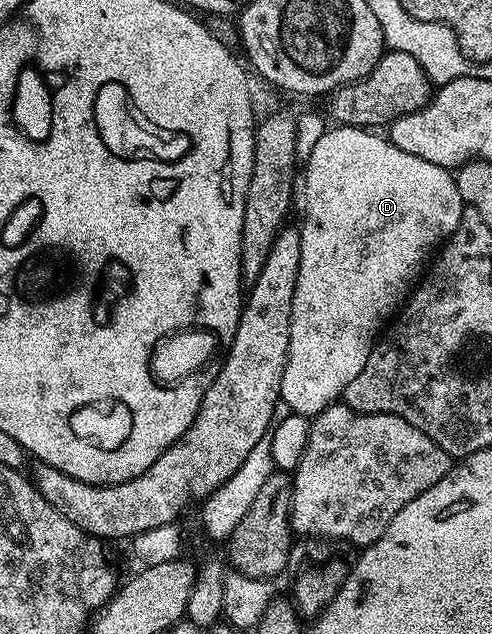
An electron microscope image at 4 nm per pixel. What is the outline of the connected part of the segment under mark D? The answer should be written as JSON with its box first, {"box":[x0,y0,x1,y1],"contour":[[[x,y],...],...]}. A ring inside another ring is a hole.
{"box":[279,125,465,416],"contour":[[[332,125],[323,133],[321,140],[317,140],[317,144],[313,144],[311,155],[305,160],[307,171],[304,174],[302,171],[301,174],[303,222],[301,221],[299,226],[301,268],[297,272],[297,288],[293,292],[289,356],[285,364],[285,376],[281,376],[281,392],[279,393],[282,405],[284,407],[287,405],[287,410],[292,415],[314,416],[320,414],[326,406],[336,405],[342,399],[345,388],[349,388],[349,383],[365,368],[371,350],[380,337],[385,323],[406,303],[413,287],[420,281],[425,270],[422,262],[426,263],[436,253],[437,248],[442,247],[443,243],[450,238],[465,209],[461,200],[461,192],[457,192],[454,177],[449,176],[449,172],[444,166],[429,164],[425,160],[421,160],[421,156],[409,156],[409,152],[401,152],[401,148],[397,148],[391,143],[390,137],[383,135],[382,138],[379,134],[382,133],[372,132],[361,126]]]}

